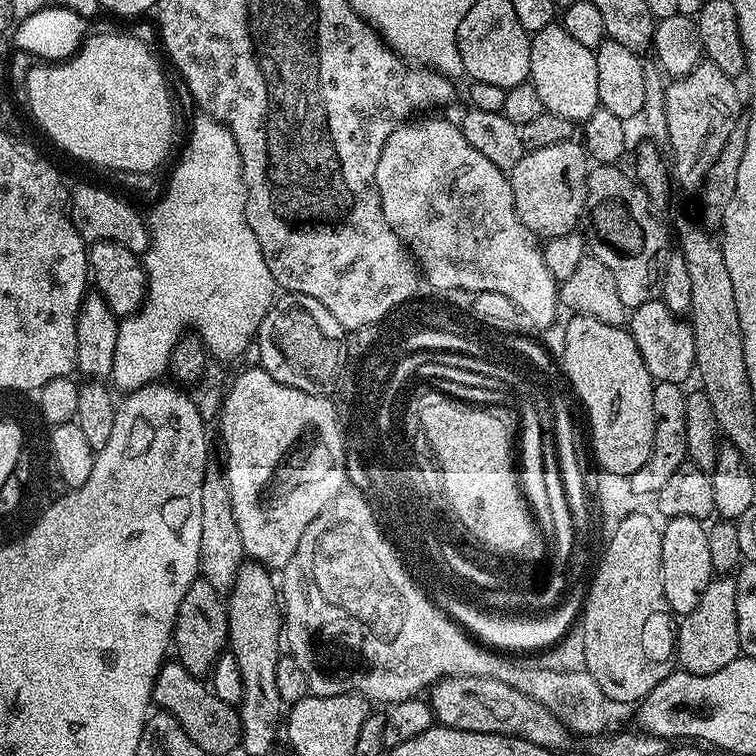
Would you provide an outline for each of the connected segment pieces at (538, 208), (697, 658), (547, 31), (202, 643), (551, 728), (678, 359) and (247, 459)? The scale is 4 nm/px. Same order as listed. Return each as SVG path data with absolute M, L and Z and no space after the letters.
M575 139L566 142L558 142L554 146L542 146L525 151L523 158L510 170L512 181L512 197L518 218L538 238L551 238L553 236L565 236L567 232L577 231L582 217L585 215L584 199L588 193L588 174L590 161L583 143Z
M720 574L708 583L698 606L679 621L675 659L683 671L701 676L714 674L714 670L722 670L722 666L730 666L739 655L736 581L731 575Z
M554 22L531 33L530 74L528 80L538 90L544 111L573 122L583 122L600 107L598 98L598 62L595 51L566 34L563 23Z
M197 578L190 590L186 590L186 598L182 598L182 606L178 606L172 644L175 659L199 678L207 677L217 658L225 655L228 648L228 605L222 593L214 590L210 582Z
M448 676L432 685L430 703L435 723L446 728L522 738L549 748L553 754L560 754L574 741L574 733L550 714L542 702L534 702L534 698L522 694L522 690L514 690L514 686L506 686L506 682L494 682L494 678Z
M654 298L642 306L631 309L626 327L632 333L634 346L638 346L638 354L642 354L642 362L646 362L646 370L653 381L683 385L684 379L688 375L693 375L696 366L696 347L692 325L687 319L674 315L663 300Z
M248 368L228 388L220 408L220 440L224 443L222 471L230 490L230 506L234 506L234 522L242 534L245 553L255 563L269 570L282 570L294 558L306 526L318 518L320 508L338 498L336 490L344 478L336 417L327 396L306 394L270 378L267 368Z

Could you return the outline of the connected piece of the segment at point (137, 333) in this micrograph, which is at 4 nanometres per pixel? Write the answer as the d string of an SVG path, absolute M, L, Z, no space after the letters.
M197 115L197 120L192 124L192 133L188 136L188 145L184 148L184 153L180 156L180 161L176 164L176 169L172 172L172 177L168 180L168 189L164 192L164 197L152 208L152 217L147 217L148 226L148 249L142 253L142 265L144 273L148 279L148 290L144 294L144 302L133 316L125 316L120 320L118 330L118 343L114 349L114 370L110 377L111 383L117 389L121 388L121 393L127 394L145 387L153 382L159 381L168 371L168 359L172 353L172 347L178 342L181 335L191 330L200 336L209 357L220 360L232 360L235 356L240 356L244 352L244 347L249 347L250 341L255 337L256 331L260 328L262 318L272 309L272 305L278 295L278 285L268 269L268 260L262 254L258 246L258 238L254 238L254 230L250 230L246 210L244 209L244 171L242 170L242 158L238 154L238 146L234 142L234 134L225 124L219 124L210 116Z

